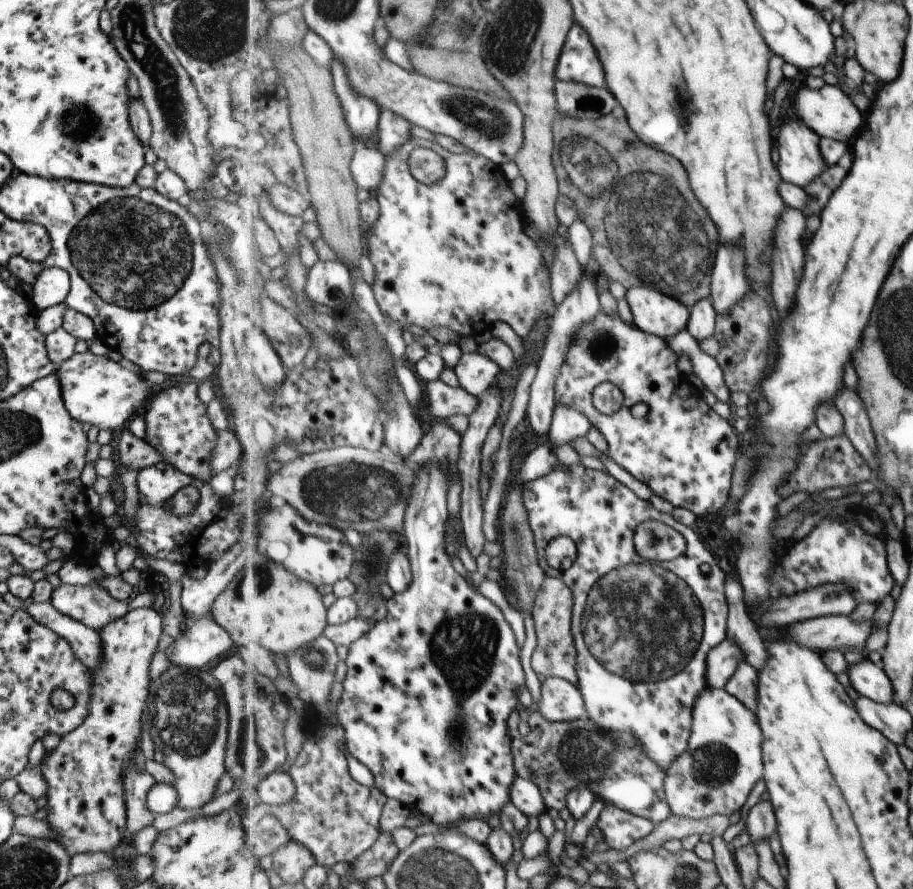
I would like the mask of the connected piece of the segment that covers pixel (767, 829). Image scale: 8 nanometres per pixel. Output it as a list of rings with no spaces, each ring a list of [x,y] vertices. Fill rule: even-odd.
[[[760,801],[753,806],[746,818],[746,828],[751,843],[757,840],[767,840],[777,830],[778,818],[774,804],[769,801]]]

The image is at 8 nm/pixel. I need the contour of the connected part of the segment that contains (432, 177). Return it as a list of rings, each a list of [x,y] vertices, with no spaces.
[[[421,147],[410,156],[413,176],[426,185],[434,185],[446,174],[446,160],[433,149]]]

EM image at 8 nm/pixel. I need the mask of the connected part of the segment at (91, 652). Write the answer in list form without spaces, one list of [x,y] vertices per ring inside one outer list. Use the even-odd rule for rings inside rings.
[[[49,601],[39,604],[28,602],[25,611],[38,625],[52,630],[67,642],[74,657],[87,670],[93,672],[98,669],[101,643],[97,631],[57,612]]]

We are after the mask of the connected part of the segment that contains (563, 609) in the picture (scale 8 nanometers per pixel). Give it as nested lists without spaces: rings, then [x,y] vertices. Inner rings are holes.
[[[547,577],[538,592],[533,608],[533,620],[537,634],[537,645],[531,658],[533,670],[547,678],[561,677],[578,688],[578,650],[572,633],[575,597],[573,591],[560,578]]]

